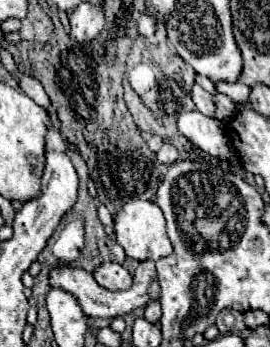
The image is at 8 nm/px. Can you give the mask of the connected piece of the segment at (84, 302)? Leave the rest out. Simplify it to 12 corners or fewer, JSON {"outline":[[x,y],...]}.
{"outline":[[155,261],[133,285],[107,291],[85,269],[49,269],[49,285],[73,293],[87,317],[123,317],[159,297]]}

